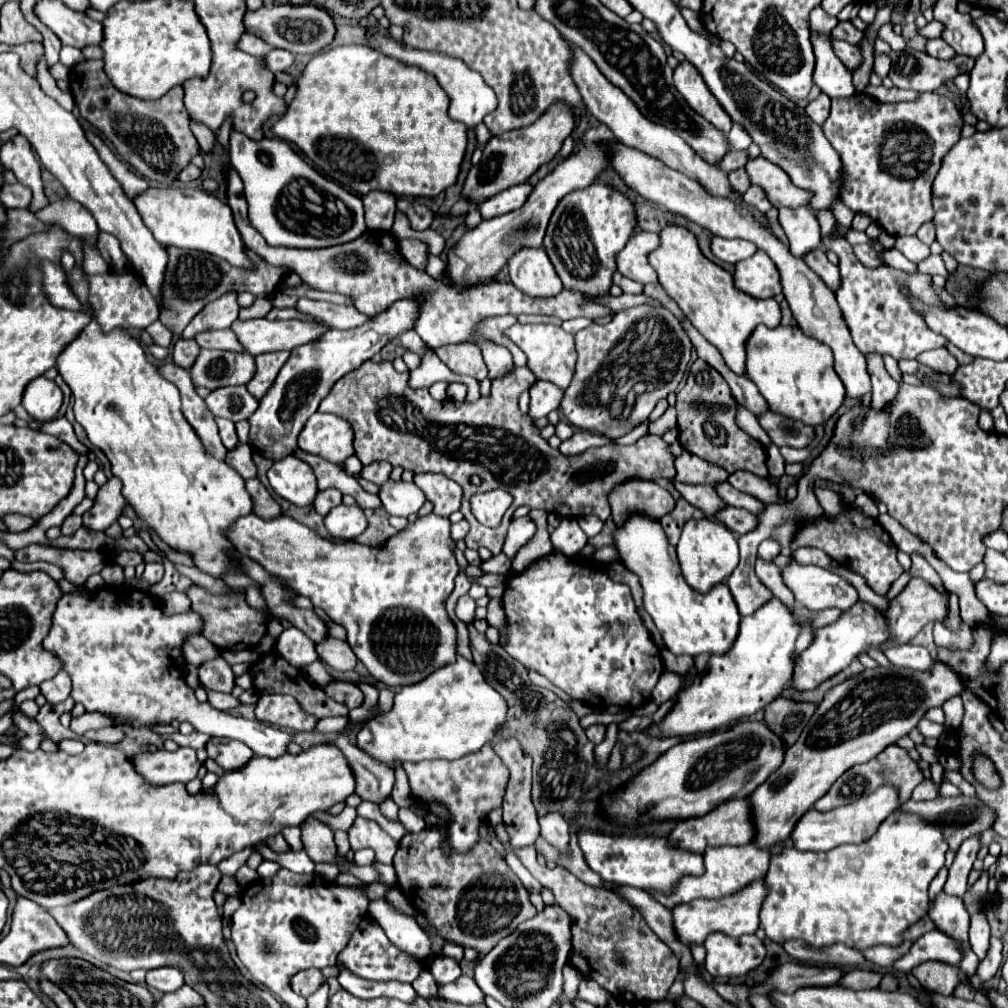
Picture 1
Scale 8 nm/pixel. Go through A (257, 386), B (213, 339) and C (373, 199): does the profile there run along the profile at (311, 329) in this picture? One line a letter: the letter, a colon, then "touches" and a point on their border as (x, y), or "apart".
A: touches (279, 351)
B: touches (238, 339)
C: apart

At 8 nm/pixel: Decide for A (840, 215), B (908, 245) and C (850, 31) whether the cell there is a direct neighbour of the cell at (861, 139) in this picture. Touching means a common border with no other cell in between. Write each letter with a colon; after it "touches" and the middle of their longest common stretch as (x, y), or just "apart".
A: touches (847, 206)
B: touches (905, 235)
C: apart

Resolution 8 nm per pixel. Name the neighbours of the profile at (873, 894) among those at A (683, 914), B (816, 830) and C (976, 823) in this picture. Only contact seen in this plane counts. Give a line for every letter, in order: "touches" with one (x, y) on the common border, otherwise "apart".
A: touches (763, 901)
B: touches (842, 844)
C: touches (931, 824)

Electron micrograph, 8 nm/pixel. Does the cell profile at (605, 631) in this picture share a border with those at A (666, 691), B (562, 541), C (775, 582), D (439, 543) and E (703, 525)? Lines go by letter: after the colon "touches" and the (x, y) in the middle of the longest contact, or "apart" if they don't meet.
A: touches (655, 685)
B: touches (565, 553)
C: apart
D: apart
E: apart

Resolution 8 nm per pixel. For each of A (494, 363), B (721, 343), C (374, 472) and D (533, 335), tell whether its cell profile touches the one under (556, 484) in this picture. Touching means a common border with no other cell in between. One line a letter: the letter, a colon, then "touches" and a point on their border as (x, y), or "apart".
A: touches (504, 376)
B: apart
C: touches (380, 460)
D: touches (532, 371)

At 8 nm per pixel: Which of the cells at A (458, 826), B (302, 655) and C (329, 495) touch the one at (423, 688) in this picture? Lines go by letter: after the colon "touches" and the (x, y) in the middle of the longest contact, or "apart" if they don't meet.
A: touches (447, 759)
B: apart
C: apart

